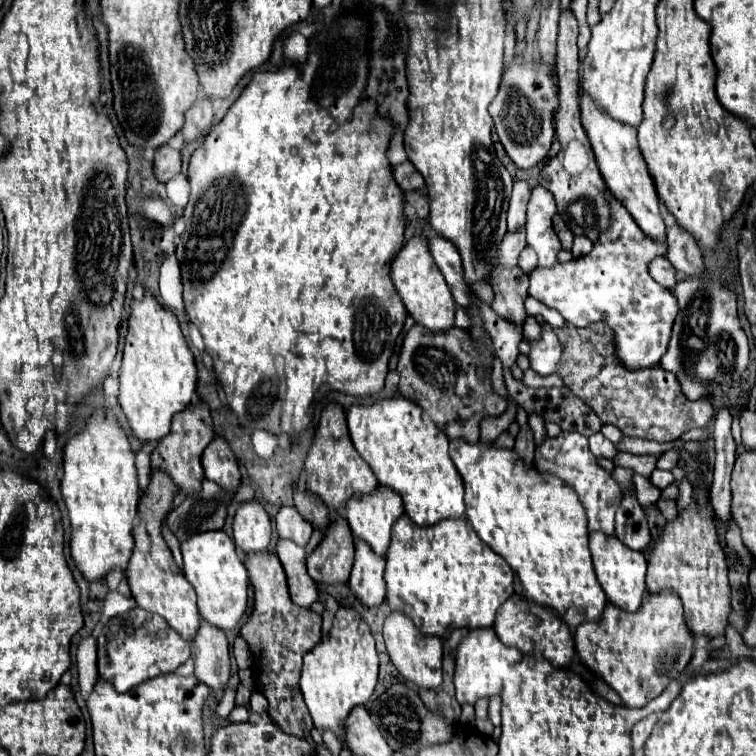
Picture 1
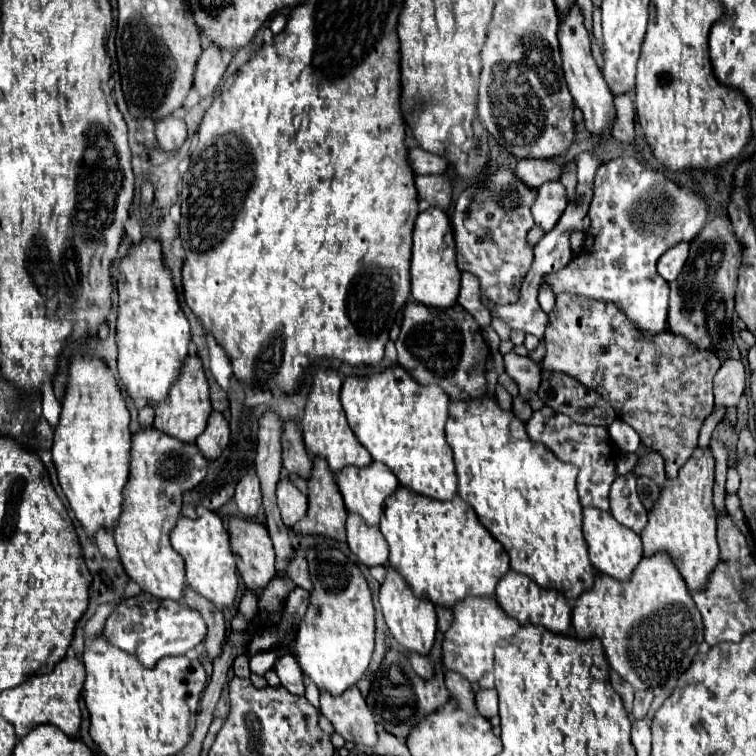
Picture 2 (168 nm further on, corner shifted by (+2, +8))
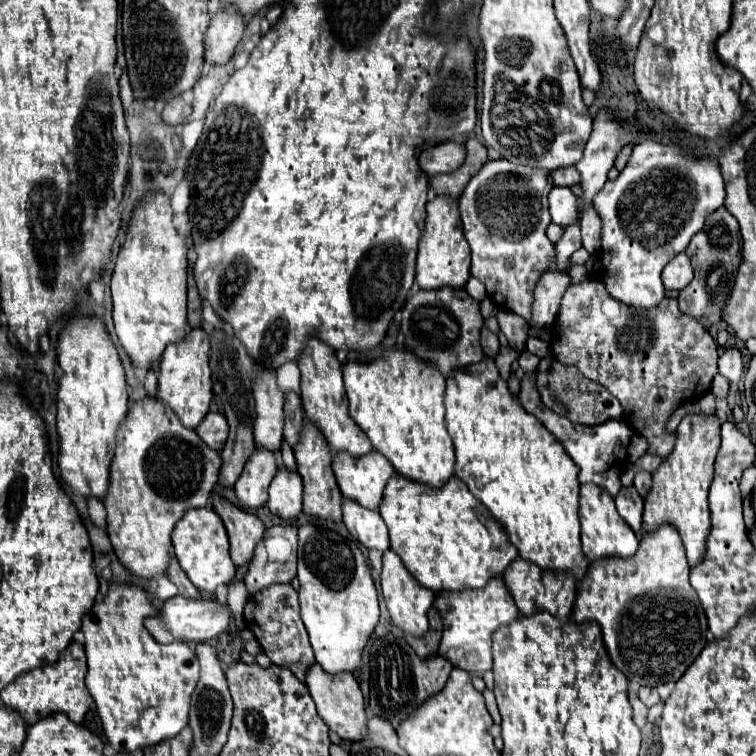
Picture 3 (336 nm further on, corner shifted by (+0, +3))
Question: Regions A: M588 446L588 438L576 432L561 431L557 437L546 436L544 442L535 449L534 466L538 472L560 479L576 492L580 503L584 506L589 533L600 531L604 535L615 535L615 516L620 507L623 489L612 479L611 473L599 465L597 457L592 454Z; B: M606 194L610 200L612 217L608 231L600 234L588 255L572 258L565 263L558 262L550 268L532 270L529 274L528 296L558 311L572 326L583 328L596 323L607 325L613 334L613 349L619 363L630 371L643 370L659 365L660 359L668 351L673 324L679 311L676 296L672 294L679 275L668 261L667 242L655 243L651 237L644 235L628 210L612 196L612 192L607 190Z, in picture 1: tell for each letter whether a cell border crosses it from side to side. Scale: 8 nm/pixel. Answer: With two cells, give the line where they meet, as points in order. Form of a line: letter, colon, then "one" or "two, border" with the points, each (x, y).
A: one
B: two, border (666, 256), (663, 254), (654, 256), (648, 262), (647, 270), (657, 282), (671, 290)

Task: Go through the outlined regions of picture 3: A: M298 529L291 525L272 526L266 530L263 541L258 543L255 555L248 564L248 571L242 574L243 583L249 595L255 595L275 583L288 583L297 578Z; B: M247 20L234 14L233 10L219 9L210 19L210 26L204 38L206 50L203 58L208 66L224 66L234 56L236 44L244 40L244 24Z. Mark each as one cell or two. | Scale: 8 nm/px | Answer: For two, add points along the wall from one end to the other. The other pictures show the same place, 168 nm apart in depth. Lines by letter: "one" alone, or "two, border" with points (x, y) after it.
A: one
B: one

